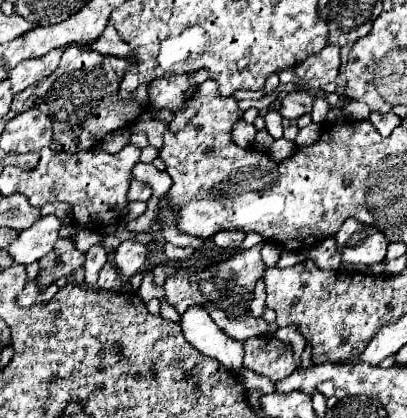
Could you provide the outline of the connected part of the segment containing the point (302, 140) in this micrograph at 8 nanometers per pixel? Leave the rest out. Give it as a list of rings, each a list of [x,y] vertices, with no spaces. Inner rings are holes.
[[[309,124],[307,128],[299,130],[299,134],[295,138],[295,144],[297,146],[311,146],[319,140],[319,136],[321,136],[321,126],[319,124]]]

